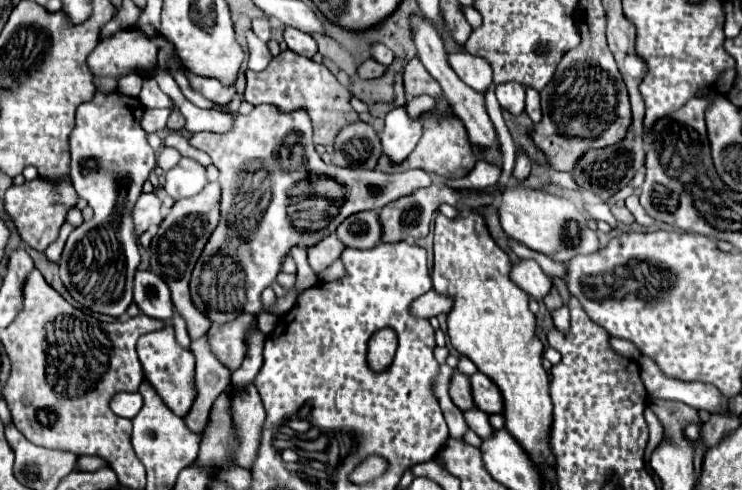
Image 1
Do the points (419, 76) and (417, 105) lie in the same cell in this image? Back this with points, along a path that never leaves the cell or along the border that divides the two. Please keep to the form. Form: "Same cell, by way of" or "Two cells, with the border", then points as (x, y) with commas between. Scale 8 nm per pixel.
Two cells, with the border (408, 99), (416, 98), (418, 96), (427, 94), (429, 96), (433, 96), (434, 98), (436, 98), (435, 107)

